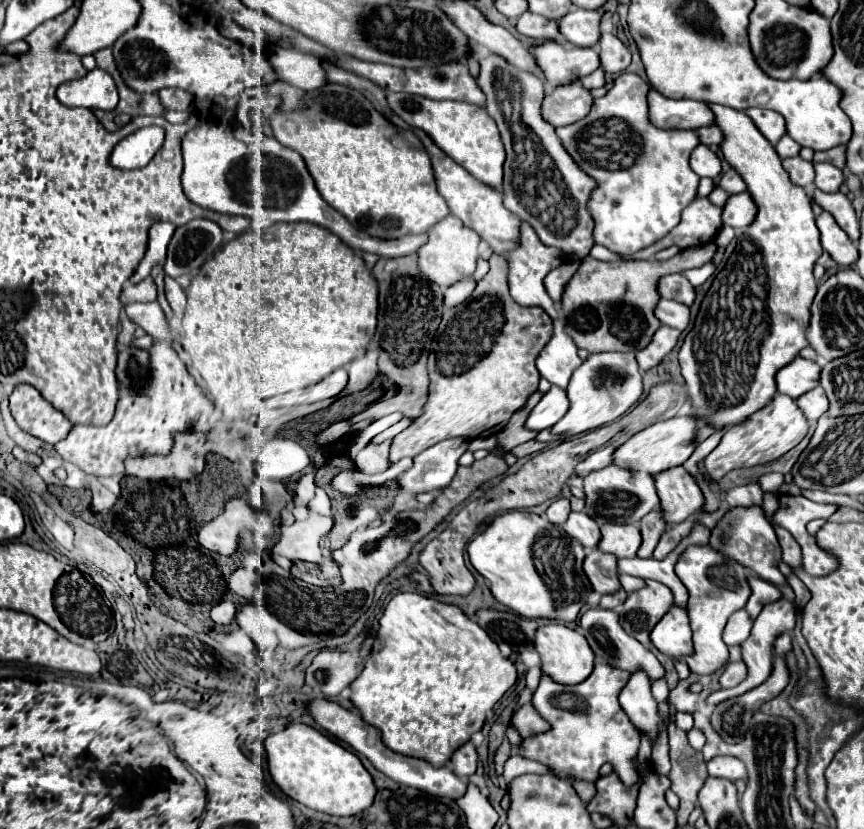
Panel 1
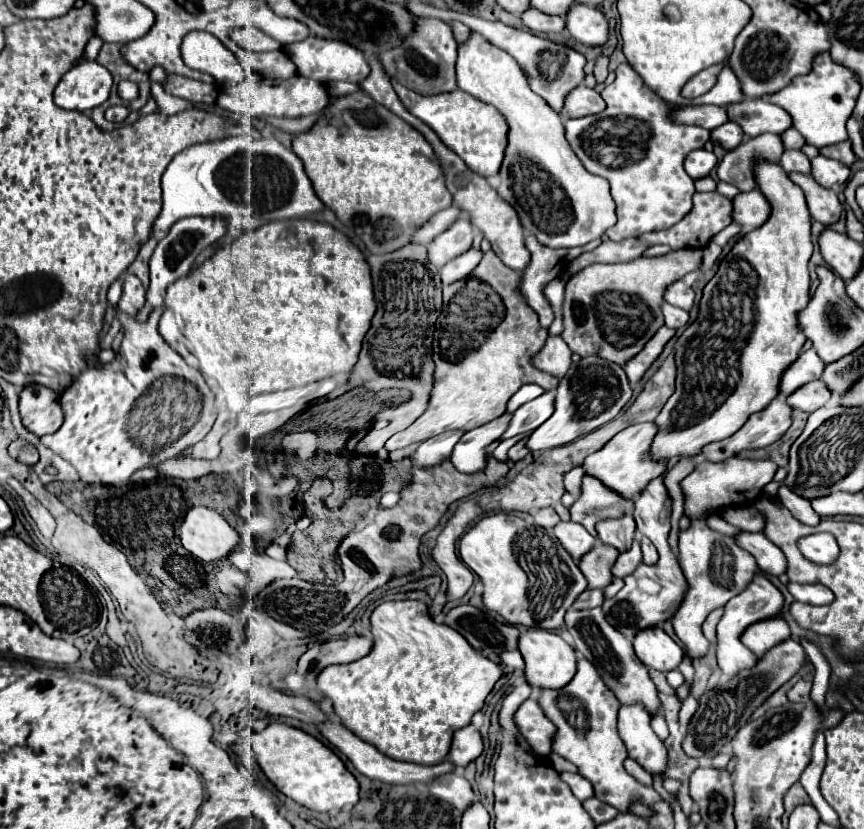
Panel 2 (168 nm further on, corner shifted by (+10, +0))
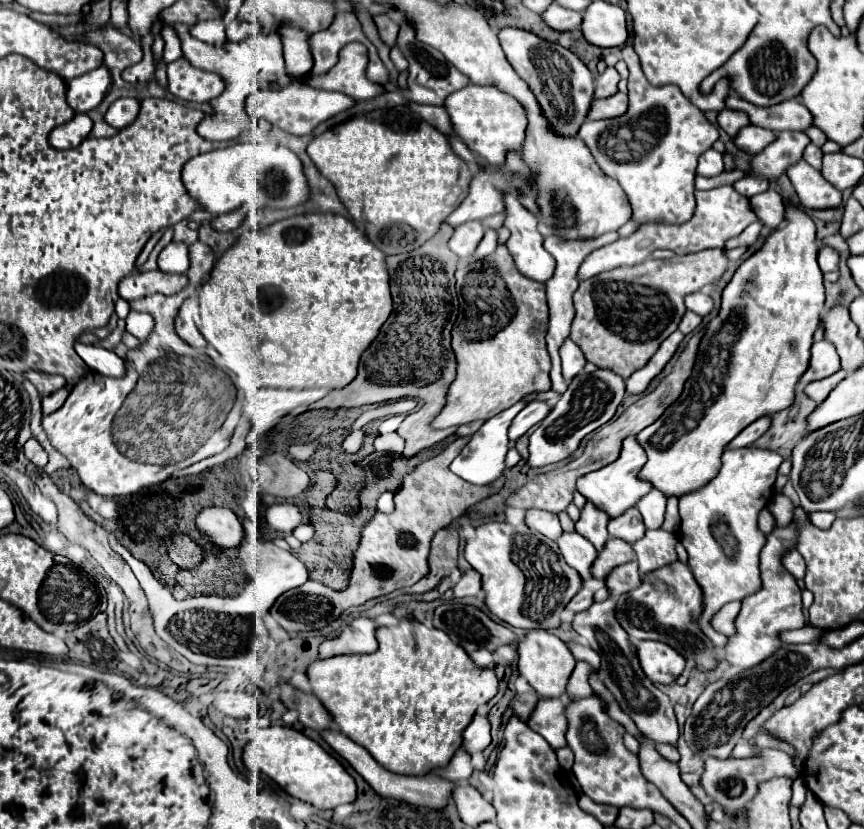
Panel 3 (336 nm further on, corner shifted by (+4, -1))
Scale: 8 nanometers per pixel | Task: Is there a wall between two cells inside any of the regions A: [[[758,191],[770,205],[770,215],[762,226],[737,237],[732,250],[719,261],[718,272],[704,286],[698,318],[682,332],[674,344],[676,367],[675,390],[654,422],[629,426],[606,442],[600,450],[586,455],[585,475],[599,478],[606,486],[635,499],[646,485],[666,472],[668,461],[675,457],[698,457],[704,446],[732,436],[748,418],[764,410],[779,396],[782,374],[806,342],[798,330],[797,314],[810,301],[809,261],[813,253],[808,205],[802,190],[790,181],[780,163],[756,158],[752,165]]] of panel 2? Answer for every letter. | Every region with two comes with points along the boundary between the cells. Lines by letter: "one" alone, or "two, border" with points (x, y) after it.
A: two, border (654, 421), (658, 431), (653, 437), (650, 450), (655, 458), (664, 457), (667, 461)

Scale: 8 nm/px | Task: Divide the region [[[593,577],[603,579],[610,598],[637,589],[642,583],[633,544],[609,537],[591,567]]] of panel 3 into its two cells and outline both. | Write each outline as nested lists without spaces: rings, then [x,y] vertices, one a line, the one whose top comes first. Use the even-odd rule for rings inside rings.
[[[609,537],[605,547],[599,551],[591,567],[593,577],[604,579],[612,570],[620,565],[625,565],[637,560],[633,544],[623,539]]]
[[[637,560],[614,568],[603,580],[610,598],[617,599],[620,595],[637,589],[642,583]]]

